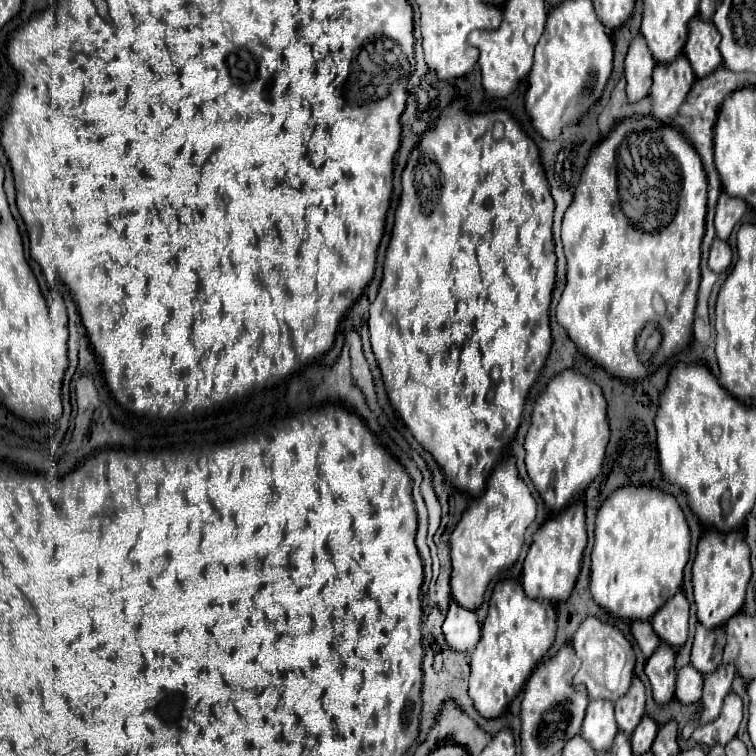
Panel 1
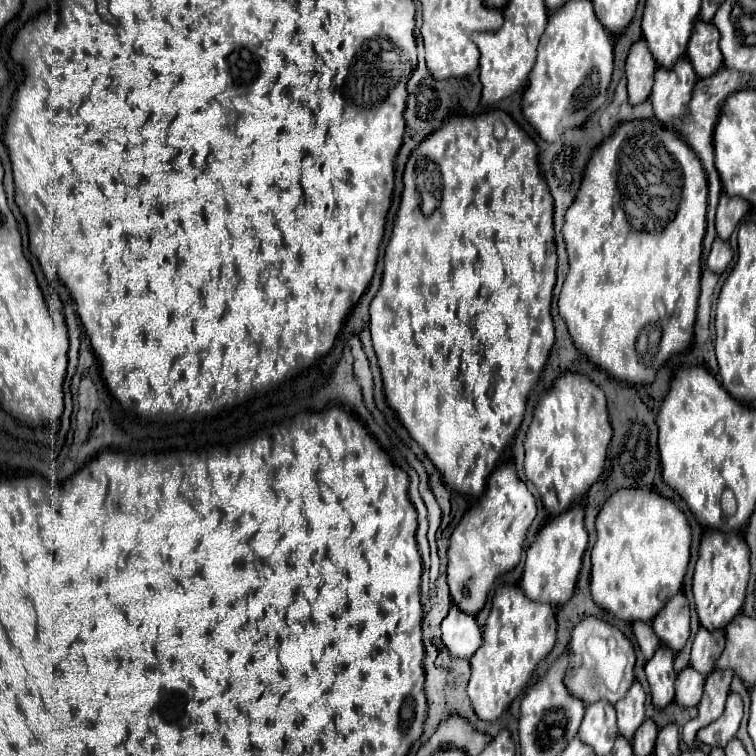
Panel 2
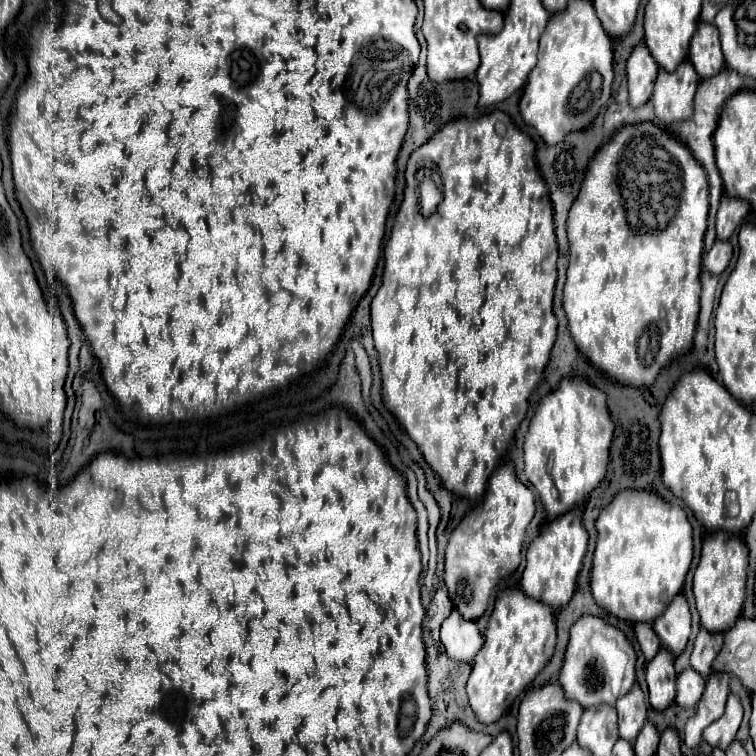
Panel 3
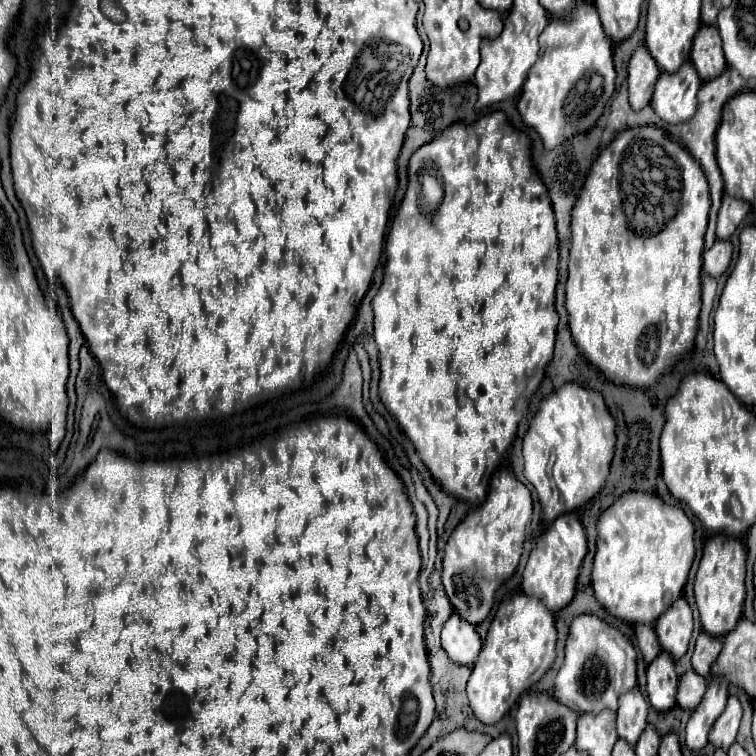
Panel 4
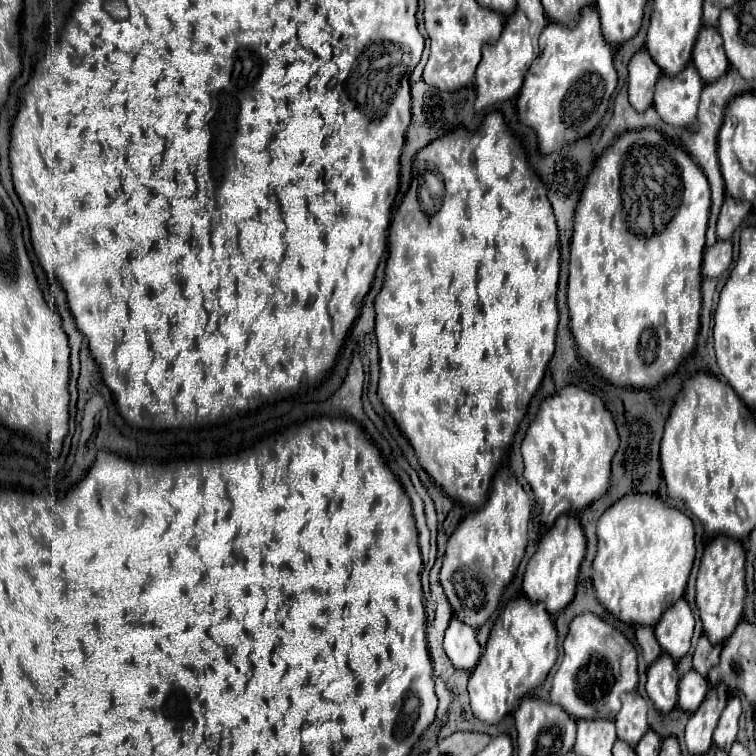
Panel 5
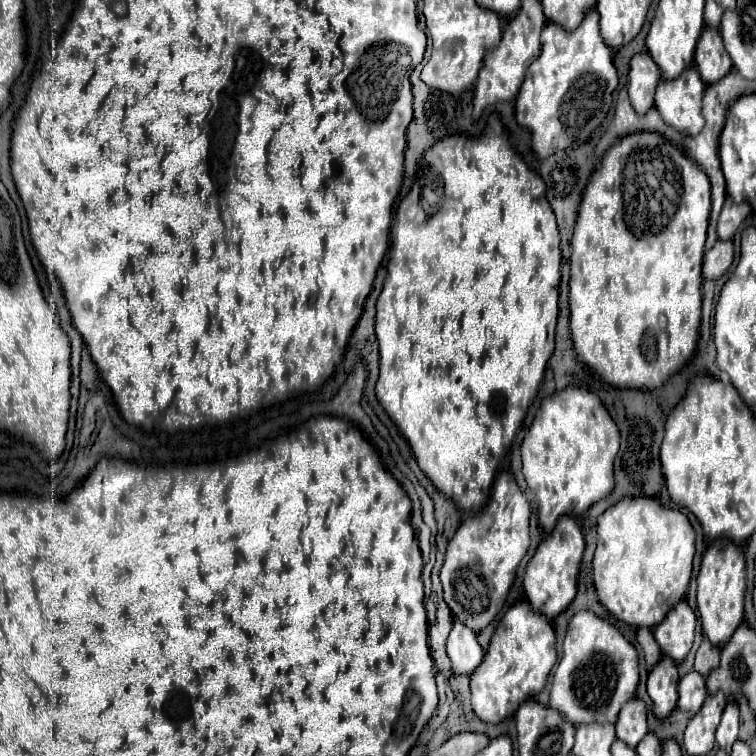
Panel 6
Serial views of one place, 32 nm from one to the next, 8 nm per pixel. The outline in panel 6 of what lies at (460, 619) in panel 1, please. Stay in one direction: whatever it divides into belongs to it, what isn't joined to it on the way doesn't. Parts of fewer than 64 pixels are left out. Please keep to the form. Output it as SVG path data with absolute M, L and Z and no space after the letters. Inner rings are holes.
M458 620L452 624L452 632L446 640L446 652L452 660L452 670L458 674L472 674L484 658L484 650L480 648L476 634L470 628L464 628Z

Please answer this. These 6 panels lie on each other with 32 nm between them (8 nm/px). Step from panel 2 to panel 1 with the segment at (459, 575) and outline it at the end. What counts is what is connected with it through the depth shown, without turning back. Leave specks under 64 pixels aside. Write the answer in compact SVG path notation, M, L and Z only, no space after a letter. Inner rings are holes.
M512 456L494 468L488 486L482 496L470 502L450 536L452 598L468 610L478 608L490 580L518 560L524 532L536 518L536 500L520 478Z

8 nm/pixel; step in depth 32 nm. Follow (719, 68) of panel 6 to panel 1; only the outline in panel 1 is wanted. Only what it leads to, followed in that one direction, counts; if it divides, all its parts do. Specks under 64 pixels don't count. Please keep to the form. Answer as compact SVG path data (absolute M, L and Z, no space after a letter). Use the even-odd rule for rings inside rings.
M700 16L692 18L688 24L688 40L684 46L684 54L688 56L692 70L698 78L708 76L722 64L720 56L720 34L710 20L702 20Z

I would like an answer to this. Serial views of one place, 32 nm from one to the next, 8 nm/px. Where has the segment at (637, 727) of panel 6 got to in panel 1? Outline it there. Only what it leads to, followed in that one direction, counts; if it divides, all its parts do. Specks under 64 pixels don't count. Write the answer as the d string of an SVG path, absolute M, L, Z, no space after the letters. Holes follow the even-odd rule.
M634 676L628 692L620 700L616 700L618 728L630 736L642 716L644 716L644 684L640 682L640 678Z

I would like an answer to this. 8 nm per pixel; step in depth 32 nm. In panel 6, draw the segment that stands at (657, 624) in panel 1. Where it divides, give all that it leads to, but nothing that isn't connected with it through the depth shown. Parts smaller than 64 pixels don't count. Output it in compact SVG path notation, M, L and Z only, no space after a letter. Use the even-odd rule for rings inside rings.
M682 600L654 628L654 636L666 656L670 656L674 662L682 662L692 648L694 626L696 626L696 614L686 604L686 600Z

